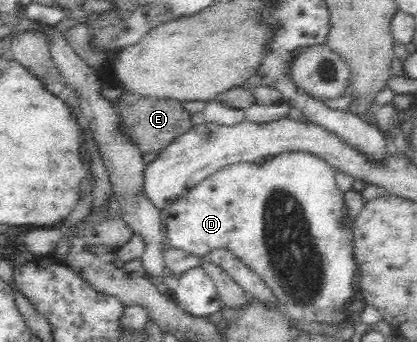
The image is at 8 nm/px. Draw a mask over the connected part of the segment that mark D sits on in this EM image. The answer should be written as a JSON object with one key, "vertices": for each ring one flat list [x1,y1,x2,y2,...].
{"vertices":[[302,151,283,152,277,154,269,161,264,160,262,165,233,163,215,171,209,179,203,179,197,187,190,188,185,196,177,199,165,212,167,222,165,241,173,249,182,249,196,256,207,256,213,250,229,248,233,254,241,259,249,269,253,270,271,288,272,294,277,298,281,310,297,323,318,321,325,325,340,326,341,322,349,322,345,316,345,303,348,307,358,296,352,292,352,271,354,266,353,229,347,224,348,208,344,206,344,191,336,186,333,168,317,155]]}

